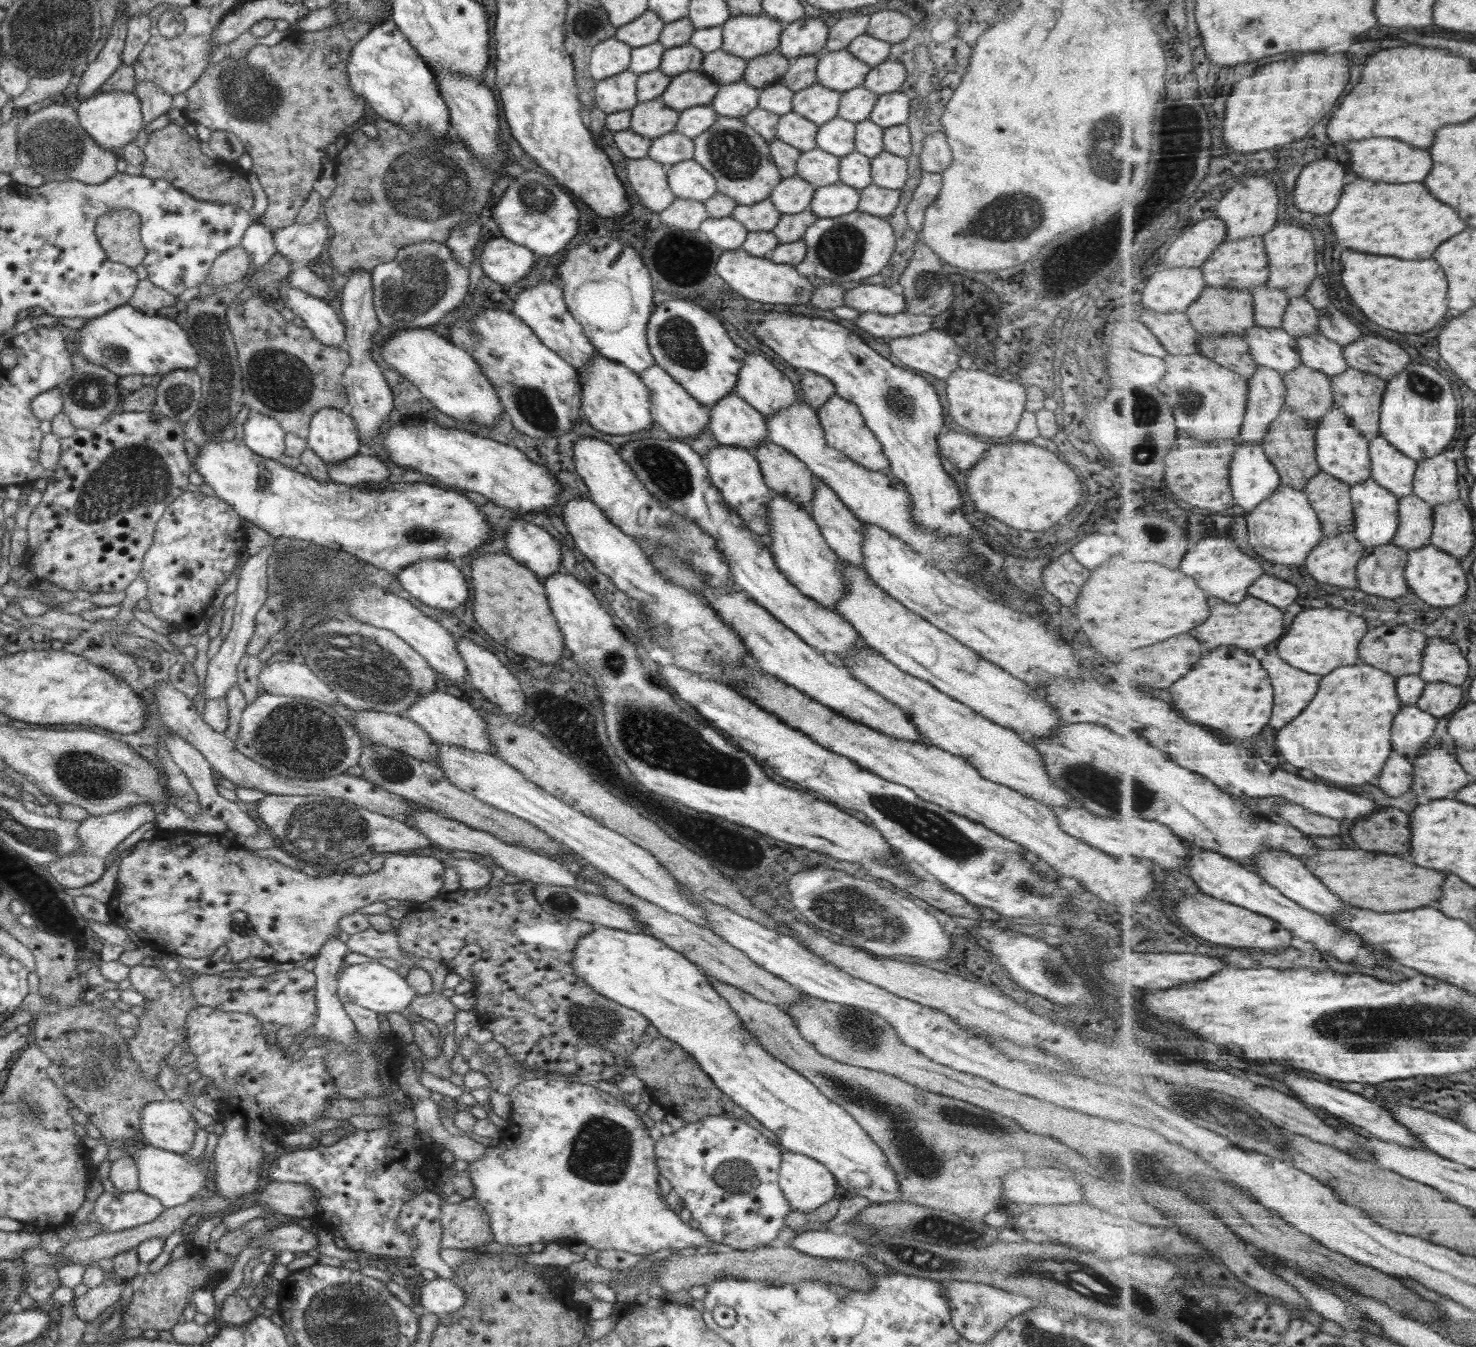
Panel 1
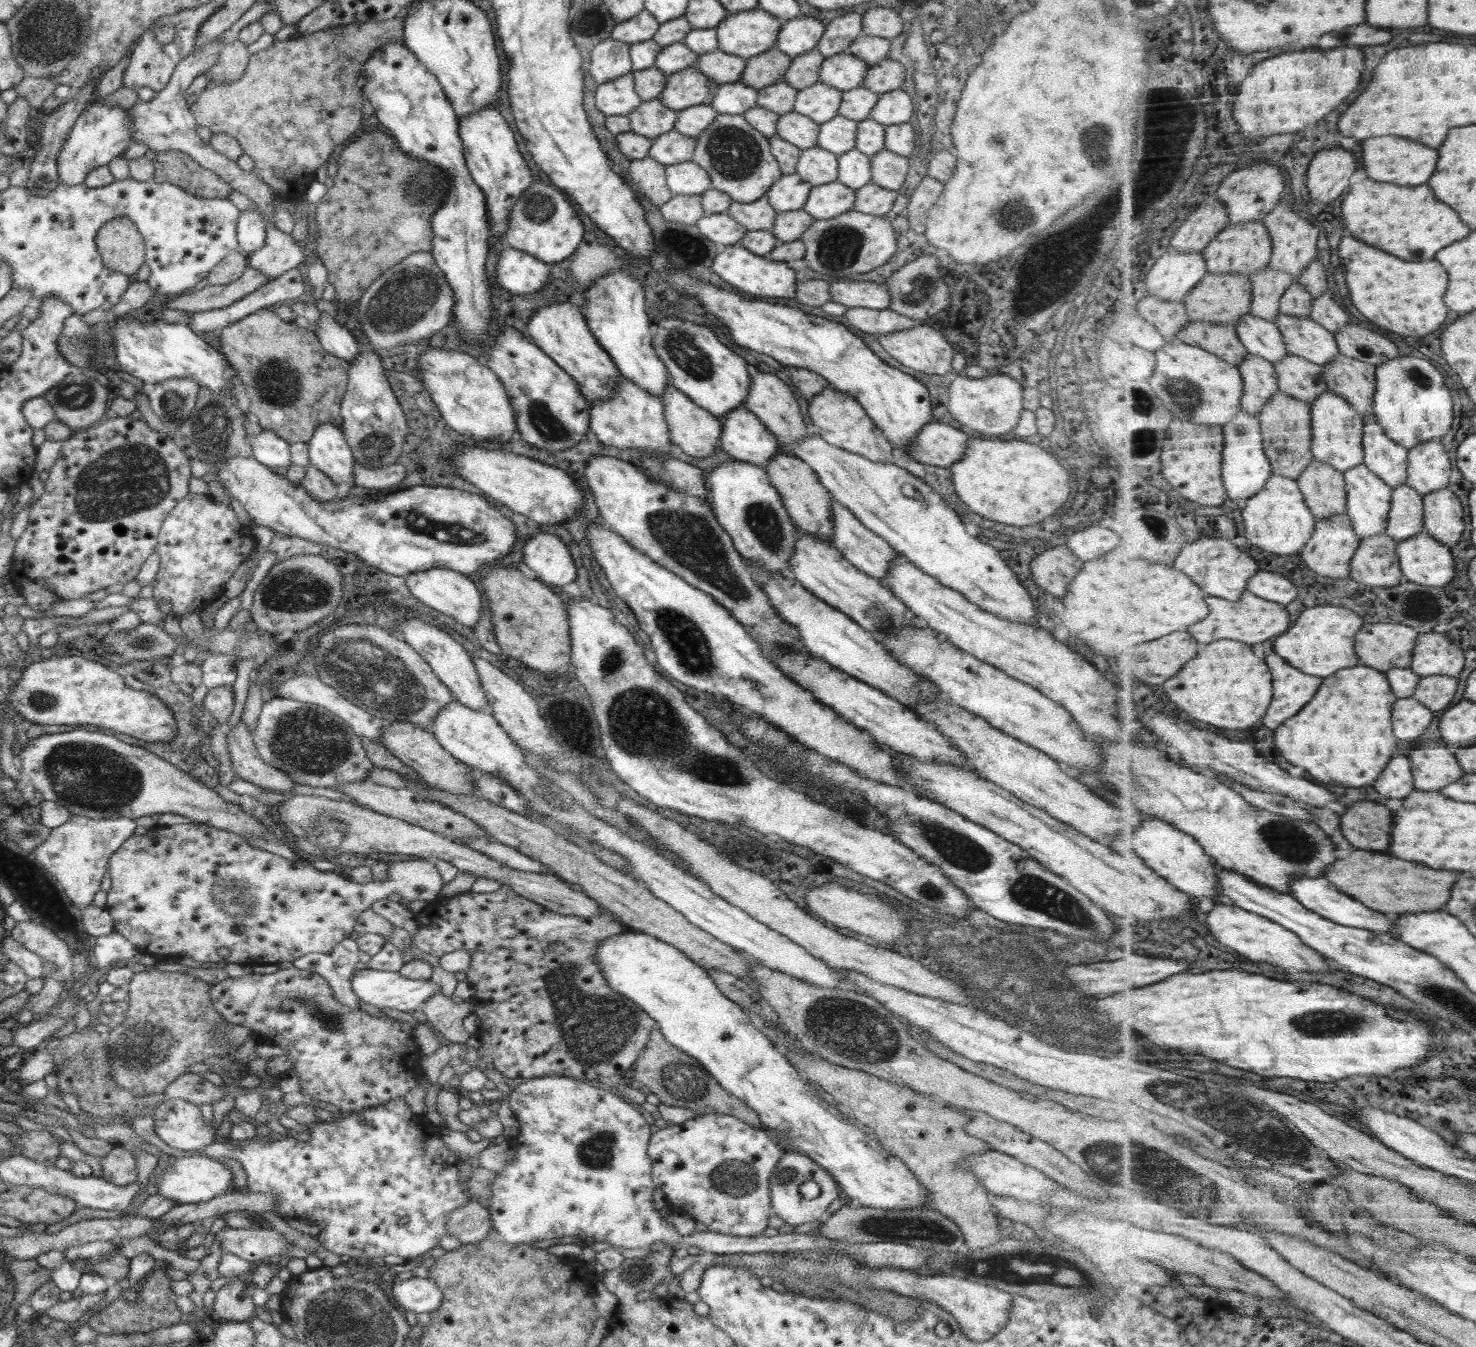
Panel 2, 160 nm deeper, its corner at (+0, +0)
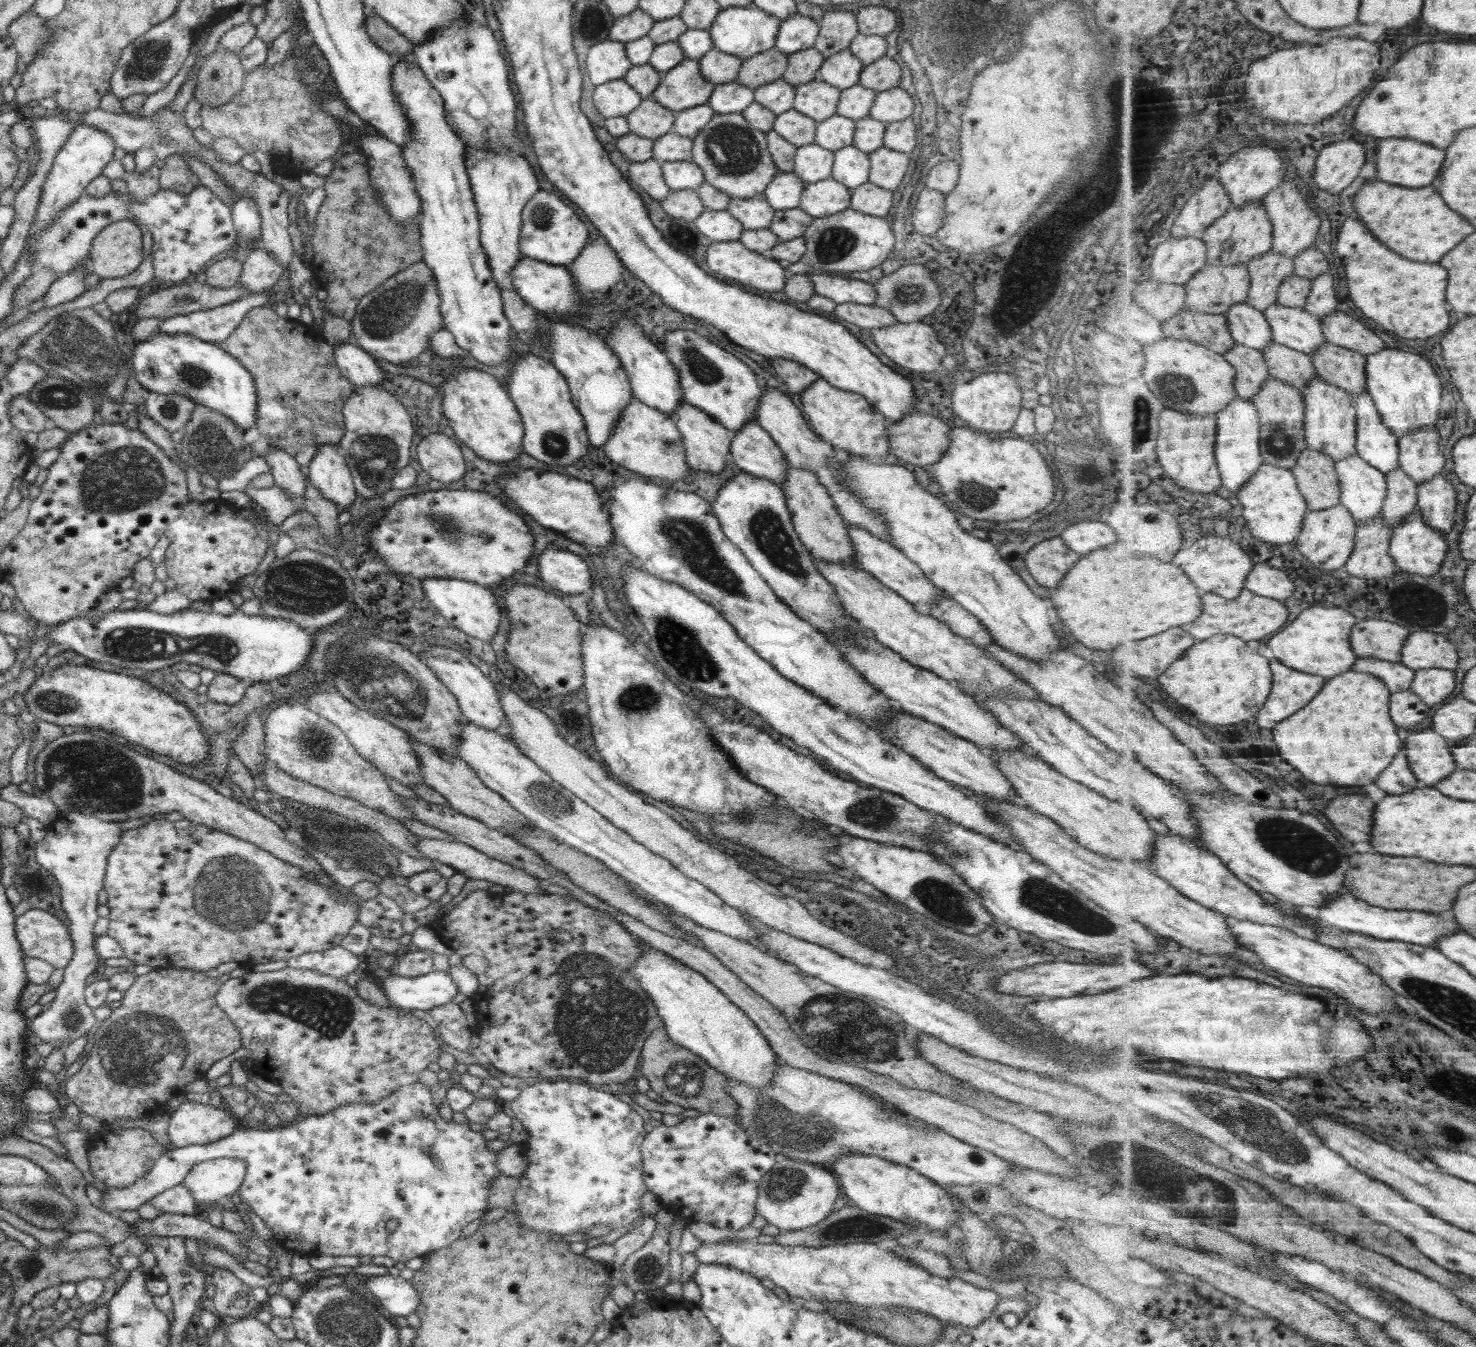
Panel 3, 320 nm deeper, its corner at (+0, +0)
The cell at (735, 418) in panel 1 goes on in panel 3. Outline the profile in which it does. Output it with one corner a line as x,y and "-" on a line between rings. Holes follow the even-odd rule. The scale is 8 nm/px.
753,419
734,433
730,447
732,462
756,478
764,478
781,486
788,464
768,432

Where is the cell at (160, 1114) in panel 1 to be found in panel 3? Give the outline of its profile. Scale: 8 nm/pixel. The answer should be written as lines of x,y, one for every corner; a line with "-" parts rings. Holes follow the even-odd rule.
186,1101
168,1116
170,1147
205,1145
230,1136
240,1122
224,1107

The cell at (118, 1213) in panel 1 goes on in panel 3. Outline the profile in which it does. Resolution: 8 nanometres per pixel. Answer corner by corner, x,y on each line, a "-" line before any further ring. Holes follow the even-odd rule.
176,1185
159,1195
156,1195
150,1203
154,1208
164,1213
194,1215
200,1214
200,1207
194,1198
192,1191
184,1185

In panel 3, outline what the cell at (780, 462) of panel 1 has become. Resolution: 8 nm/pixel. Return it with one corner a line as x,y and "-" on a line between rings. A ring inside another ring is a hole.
787,465
785,481
781,487
787,496
786,502
791,512
793,527
813,559
857,566
854,560
854,548
848,538
848,525
842,520
827,488
820,484
818,477
809,470

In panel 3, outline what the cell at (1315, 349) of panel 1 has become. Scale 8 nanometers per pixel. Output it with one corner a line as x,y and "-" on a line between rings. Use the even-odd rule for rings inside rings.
1278,302
1270,306
1268,310
1265,310
1265,315
1272,325
1275,341
1280,344
1285,344
1290,348
1295,348
1296,350
1312,355
1326,346
1328,342
1323,329
1322,318
1308,312
1306,308
1289,307
1288,305

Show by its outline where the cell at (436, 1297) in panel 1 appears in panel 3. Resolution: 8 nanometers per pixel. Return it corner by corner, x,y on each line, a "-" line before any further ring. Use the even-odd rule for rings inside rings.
379,1275
368,1277
364,1284
390,1314
408,1316
420,1308
420,1295
408,1280
398,1276

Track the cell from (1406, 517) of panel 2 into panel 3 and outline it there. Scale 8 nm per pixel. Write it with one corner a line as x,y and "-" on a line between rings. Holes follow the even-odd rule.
1402,467
1387,473
1389,493
1383,508
1386,522
1396,529
1405,517
1419,510
1419,483

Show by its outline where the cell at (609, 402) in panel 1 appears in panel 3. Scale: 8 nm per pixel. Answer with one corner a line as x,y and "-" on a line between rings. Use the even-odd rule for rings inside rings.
636,397
622,411
617,420
615,431
608,437
604,450
612,462
632,470
641,478
657,481
663,484
678,484
689,470
685,459
685,448
682,435
676,426
674,416
650,408

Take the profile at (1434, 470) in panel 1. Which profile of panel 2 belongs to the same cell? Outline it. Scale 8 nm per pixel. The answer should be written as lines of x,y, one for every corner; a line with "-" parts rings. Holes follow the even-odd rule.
1434,439
1410,450
1407,483
1423,495
1448,488
1454,468
1448,448
1448,444

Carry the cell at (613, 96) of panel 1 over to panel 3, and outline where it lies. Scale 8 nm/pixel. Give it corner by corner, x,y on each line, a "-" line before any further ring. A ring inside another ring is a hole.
623,79
608,81
598,85
593,93
596,109
605,118
625,117
643,101

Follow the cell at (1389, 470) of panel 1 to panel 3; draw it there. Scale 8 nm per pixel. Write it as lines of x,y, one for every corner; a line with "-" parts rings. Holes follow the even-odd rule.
1358,395
1359,436
1358,454
1382,472
1389,473
1401,467
1401,438
1384,422
1373,396

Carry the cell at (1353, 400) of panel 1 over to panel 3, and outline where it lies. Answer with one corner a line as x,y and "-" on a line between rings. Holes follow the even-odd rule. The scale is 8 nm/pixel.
1330,341
1312,355
1319,371
1319,377
1330,381
1330,384
1335,384
1337,387
1348,389
1355,396
1368,394
1367,355

